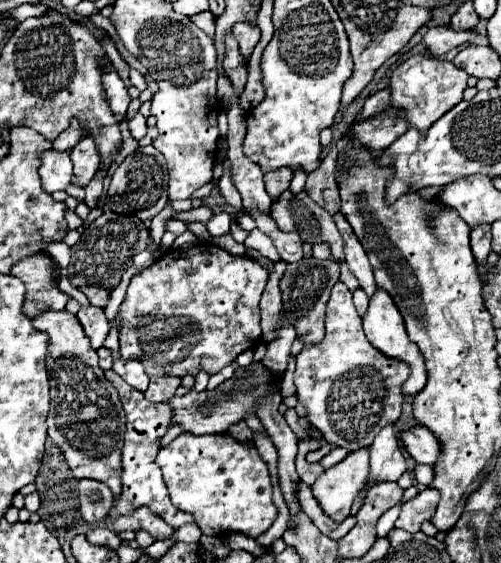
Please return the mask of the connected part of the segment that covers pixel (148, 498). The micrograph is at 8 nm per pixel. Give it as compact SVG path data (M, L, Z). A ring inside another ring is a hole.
M107 370L105 372L107 380L115 386L119 398L121 398L121 404L123 404L123 410L125 410L125 416L127 416L127 432L125 432L125 442L123 442L123 450L121 450L121 468L123 468L123 474L121 474L121 494L119 498L115 498L115 504L109 512L109 518L115 520L117 516L123 516L123 514L133 514L137 508L141 506L147 506L155 516L163 518L173 530L177 530L179 526L187 524L187 522L193 522L193 516L177 510L171 500L169 500L169 494L167 494L167 488L165 488L165 482L163 482L163 476L161 476L161 470L157 468L155 464L155 456L159 452L159 440L163 438L163 434L169 430L169 408L165 408L165 402L161 404L155 404L155 402L149 402L143 392L131 388L119 374L115 374L113 370Z

